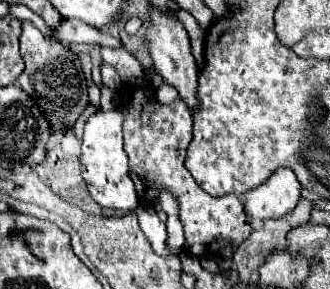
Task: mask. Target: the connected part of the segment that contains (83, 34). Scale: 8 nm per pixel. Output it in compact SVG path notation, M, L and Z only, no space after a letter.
M73 18L73 20L61 20L57 28L51 28L53 36L65 44L101 44L101 46L109 46L109 48L119 48L123 46L121 40L103 34L99 30L95 30L93 26Z

